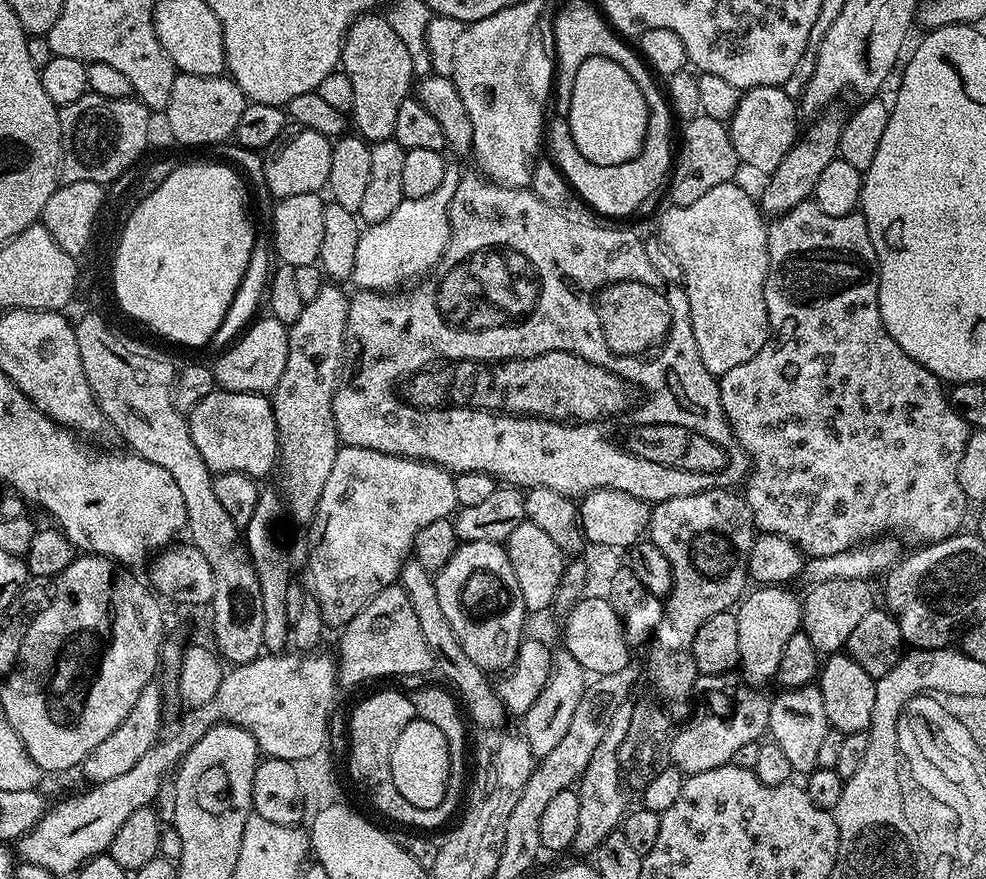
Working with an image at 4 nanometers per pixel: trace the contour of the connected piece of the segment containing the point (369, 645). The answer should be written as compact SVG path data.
M347 446L338 450L334 467L322 489L322 498L318 498L316 512L306 531L308 572L312 575L310 592L316 597L324 623L331 627L333 624L336 628L349 623L340 636L338 680L341 685L360 684L363 680L376 680L379 676L416 676L433 667L426 638L422 638L422 626L418 626L418 614L414 614L414 606L410 606L406 590L399 586L388 587L399 581L400 570L404 561L409 559L418 530L430 526L430 522L449 519L457 511L455 481L453 473L431 464L429 460L411 460L394 452Z

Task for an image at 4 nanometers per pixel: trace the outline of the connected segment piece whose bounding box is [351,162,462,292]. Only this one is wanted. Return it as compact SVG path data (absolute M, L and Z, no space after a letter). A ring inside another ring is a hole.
M449 162L446 166L446 178L442 178L442 183L431 194L425 194L423 198L406 198L398 206L398 210L390 214L390 218L382 218L382 222L369 224L361 231L351 278L351 283L357 284L357 289L391 292L431 272L448 245L448 211L454 198L454 190L458 190L461 175L462 168L455 162Z

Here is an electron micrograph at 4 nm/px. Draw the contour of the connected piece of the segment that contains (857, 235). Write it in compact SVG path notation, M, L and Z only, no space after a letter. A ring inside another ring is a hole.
M805 202L775 217L768 224L768 277L764 283L768 341L758 354L754 354L754 358L750 358L750 362L742 362L742 366L726 370L726 374L718 380L722 410L750 461L742 495L752 511L753 525L761 533L786 538L808 558L850 550L865 540L895 533L892 532L895 528L912 532L913 538L920 540L916 542L921 545L935 544L938 540L955 536L965 527L964 515L970 508L966 494L962 494L962 486L958 486L958 462L962 462L962 450L966 450L970 426L960 417L958 410L950 406L941 380L930 374L926 366L914 362L914 358L910 358L910 354L906 354L906 350L888 336L880 313L880 277L876 271L876 251L859 211L848 216L831 216L822 214L815 202Z

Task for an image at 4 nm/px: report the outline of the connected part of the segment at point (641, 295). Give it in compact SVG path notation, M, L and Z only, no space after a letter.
M627 279L606 280L604 283L596 284L594 288L594 298L602 298L604 308L606 308L606 304L612 302L612 312L610 312L610 316L604 316L604 320L610 318L612 324L610 324L610 326L604 326L602 335L608 336L608 342L610 342L610 346L614 348L614 350L612 350L613 354L619 355L621 358L647 358L647 356L657 357L657 352L663 351L663 346L669 343L668 332L672 332L672 308L668 308L667 301L662 300L661 295L652 296L652 285L646 285L636 281L628 281Z

